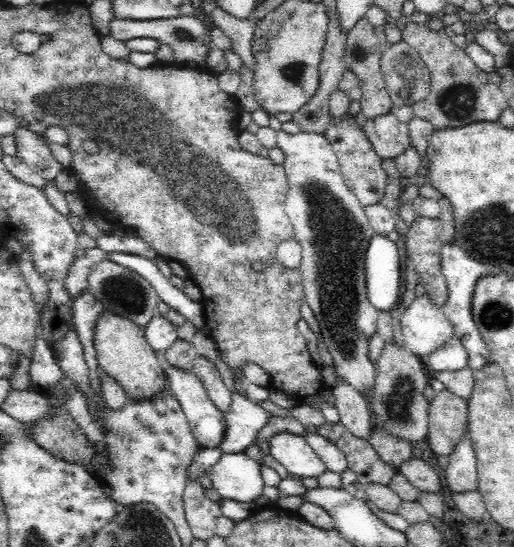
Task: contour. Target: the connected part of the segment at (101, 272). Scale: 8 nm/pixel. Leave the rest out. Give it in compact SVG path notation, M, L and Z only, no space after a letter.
M109 259L96 262L95 267L92 274L89 274L87 288L101 302L103 310L109 310L109 312L127 318L142 329L153 316L159 314L158 305L162 300L148 283L148 280L145 280L140 274Z

